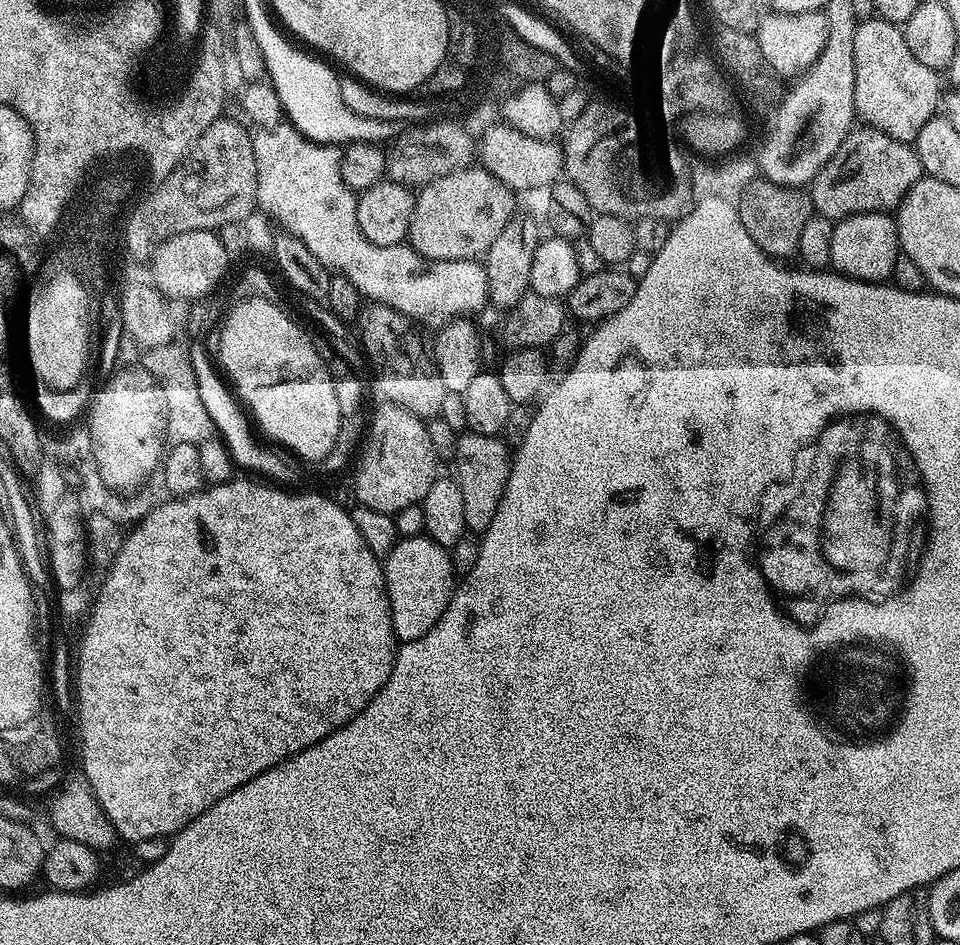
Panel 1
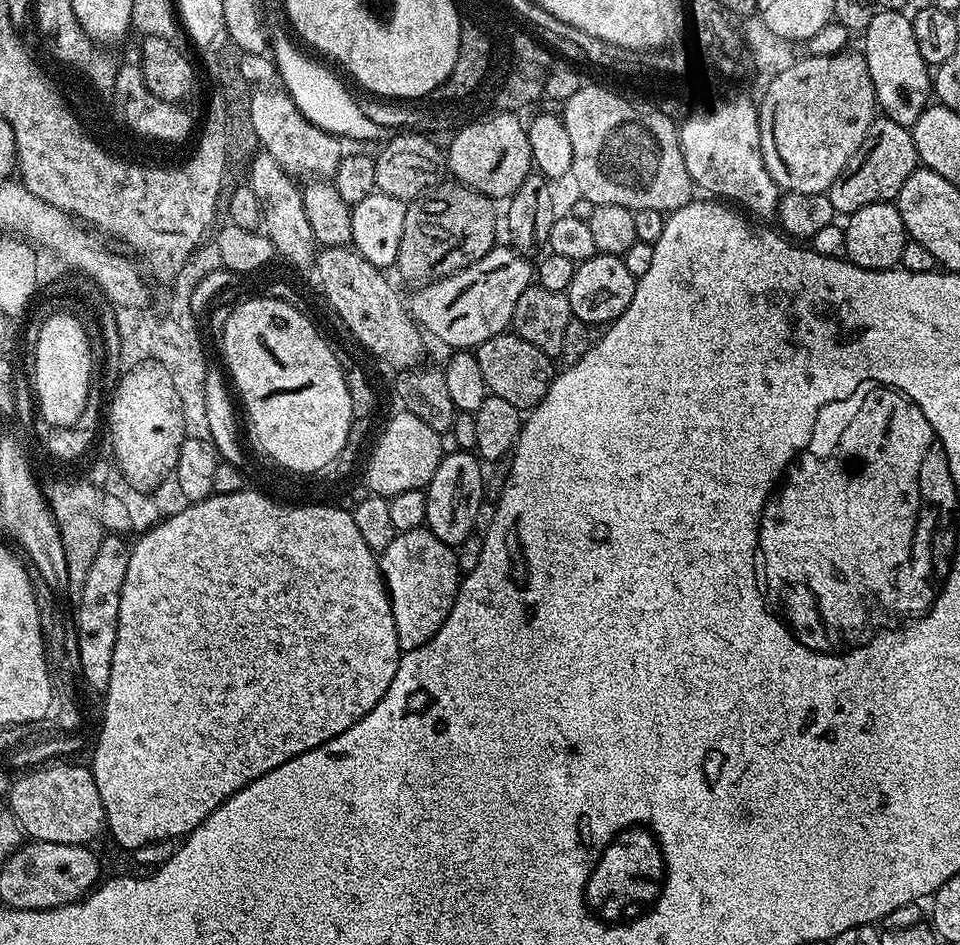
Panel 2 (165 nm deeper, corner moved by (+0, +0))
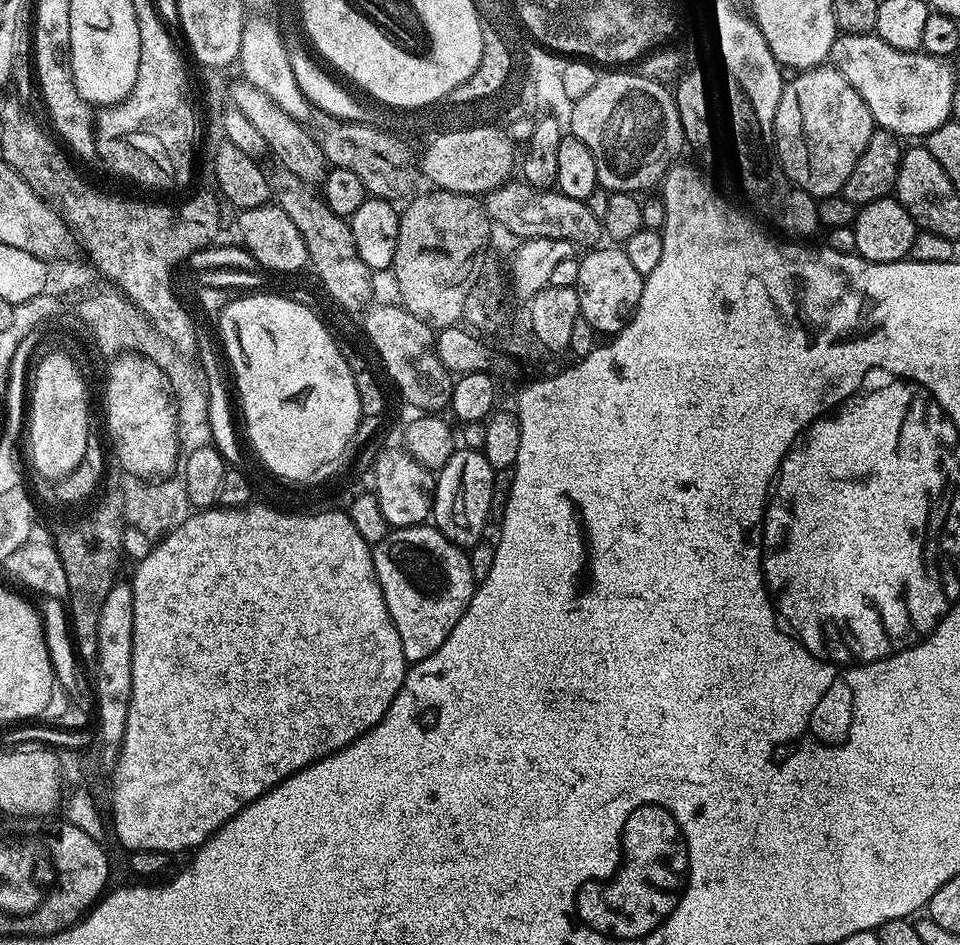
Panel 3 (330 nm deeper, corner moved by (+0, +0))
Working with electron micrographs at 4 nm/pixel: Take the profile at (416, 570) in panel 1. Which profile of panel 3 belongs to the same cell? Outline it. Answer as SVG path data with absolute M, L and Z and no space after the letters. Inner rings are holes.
M425 522L409 528L392 528L388 536L372 548L372 565L384 595L386 610L398 630L405 661L415 662L434 654L434 650L446 642L466 606L470 606L470 598L476 590L478 581L472 577L468 552L461 545L447 540L439 528Z

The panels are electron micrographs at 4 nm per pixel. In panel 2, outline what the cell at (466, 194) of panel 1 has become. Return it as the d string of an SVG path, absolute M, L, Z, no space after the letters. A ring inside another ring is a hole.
M459 182L443 186L437 193L421 195L411 201L406 210L406 223L402 225L402 246L398 246L398 258L395 267L408 280L427 282L440 280L444 276L454 274L482 258L497 243L496 212L492 209L493 201L475 189Z

